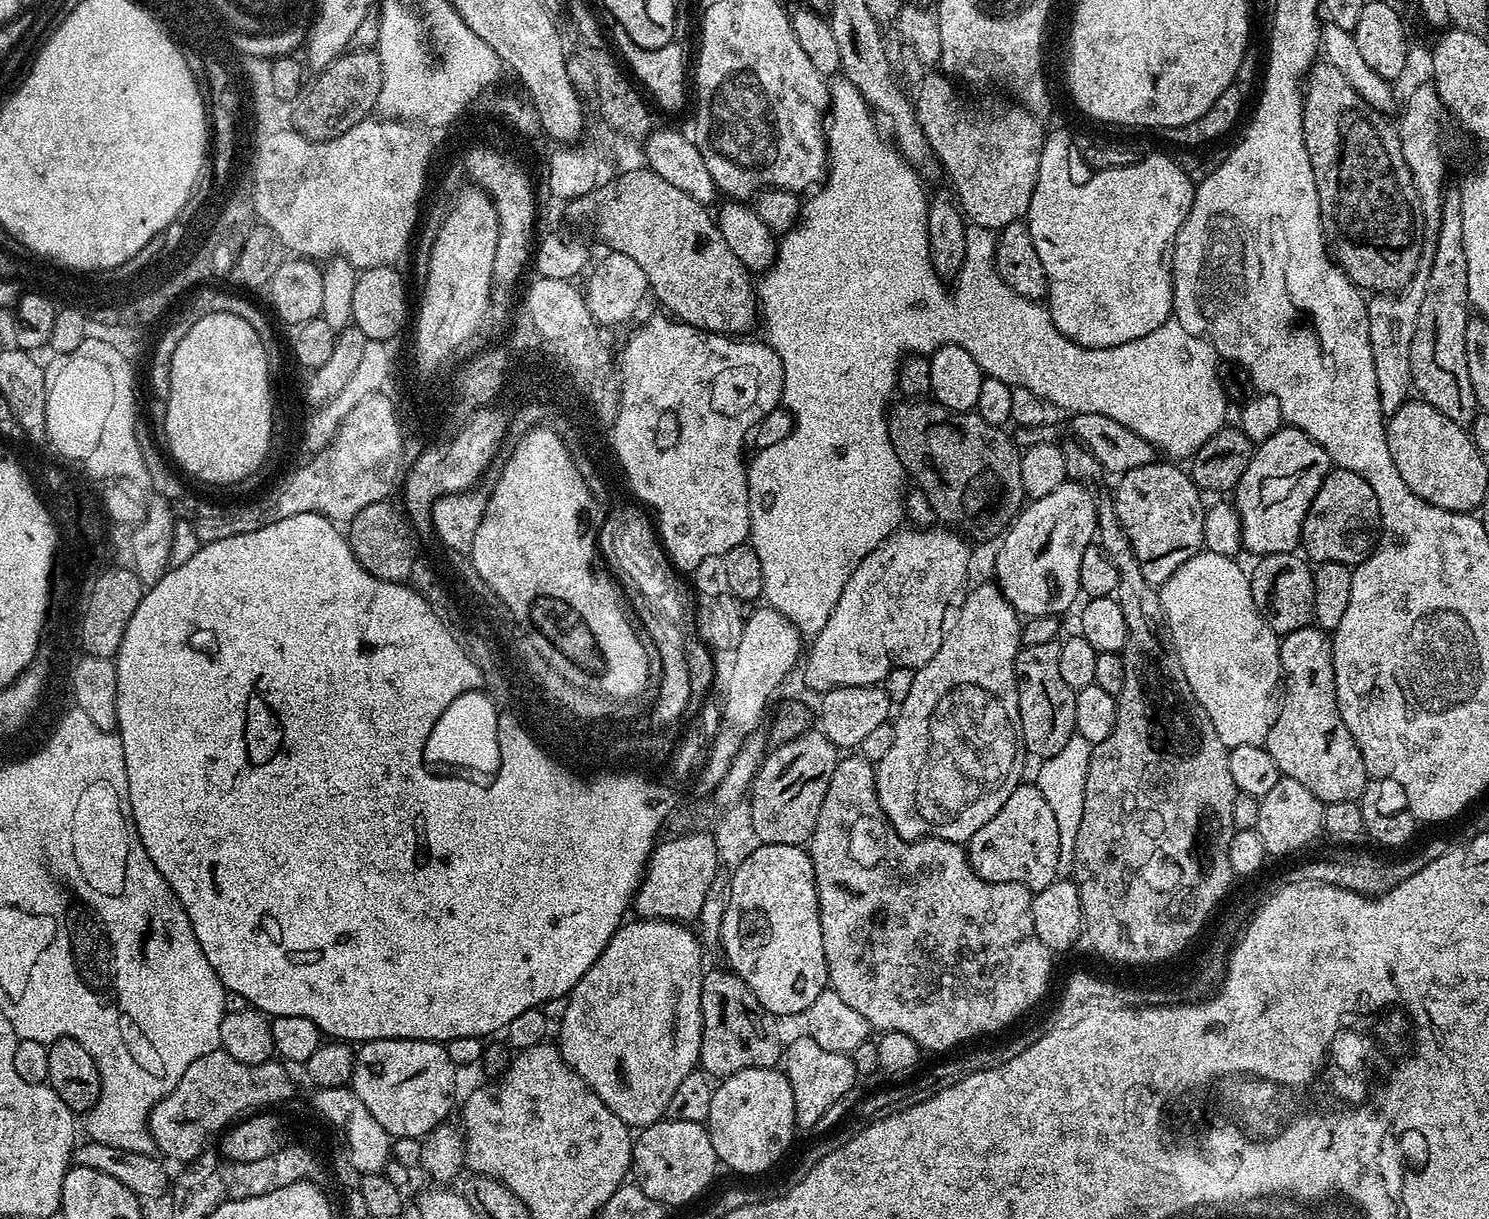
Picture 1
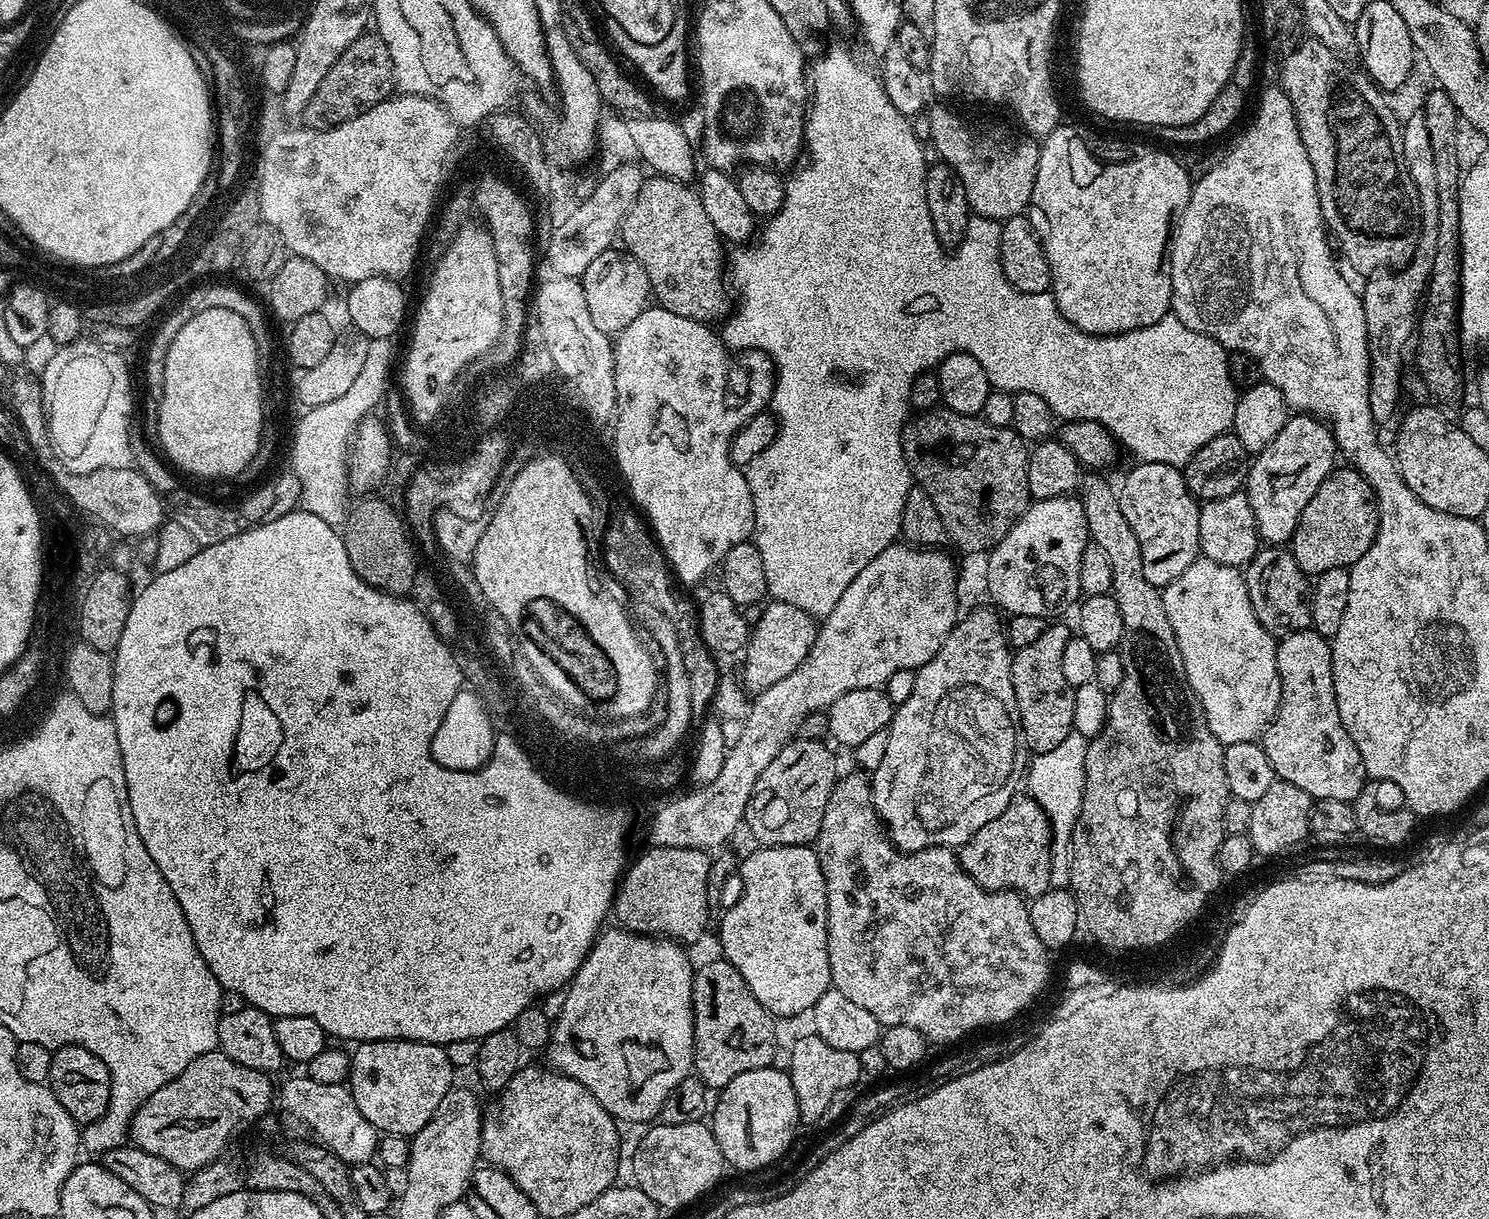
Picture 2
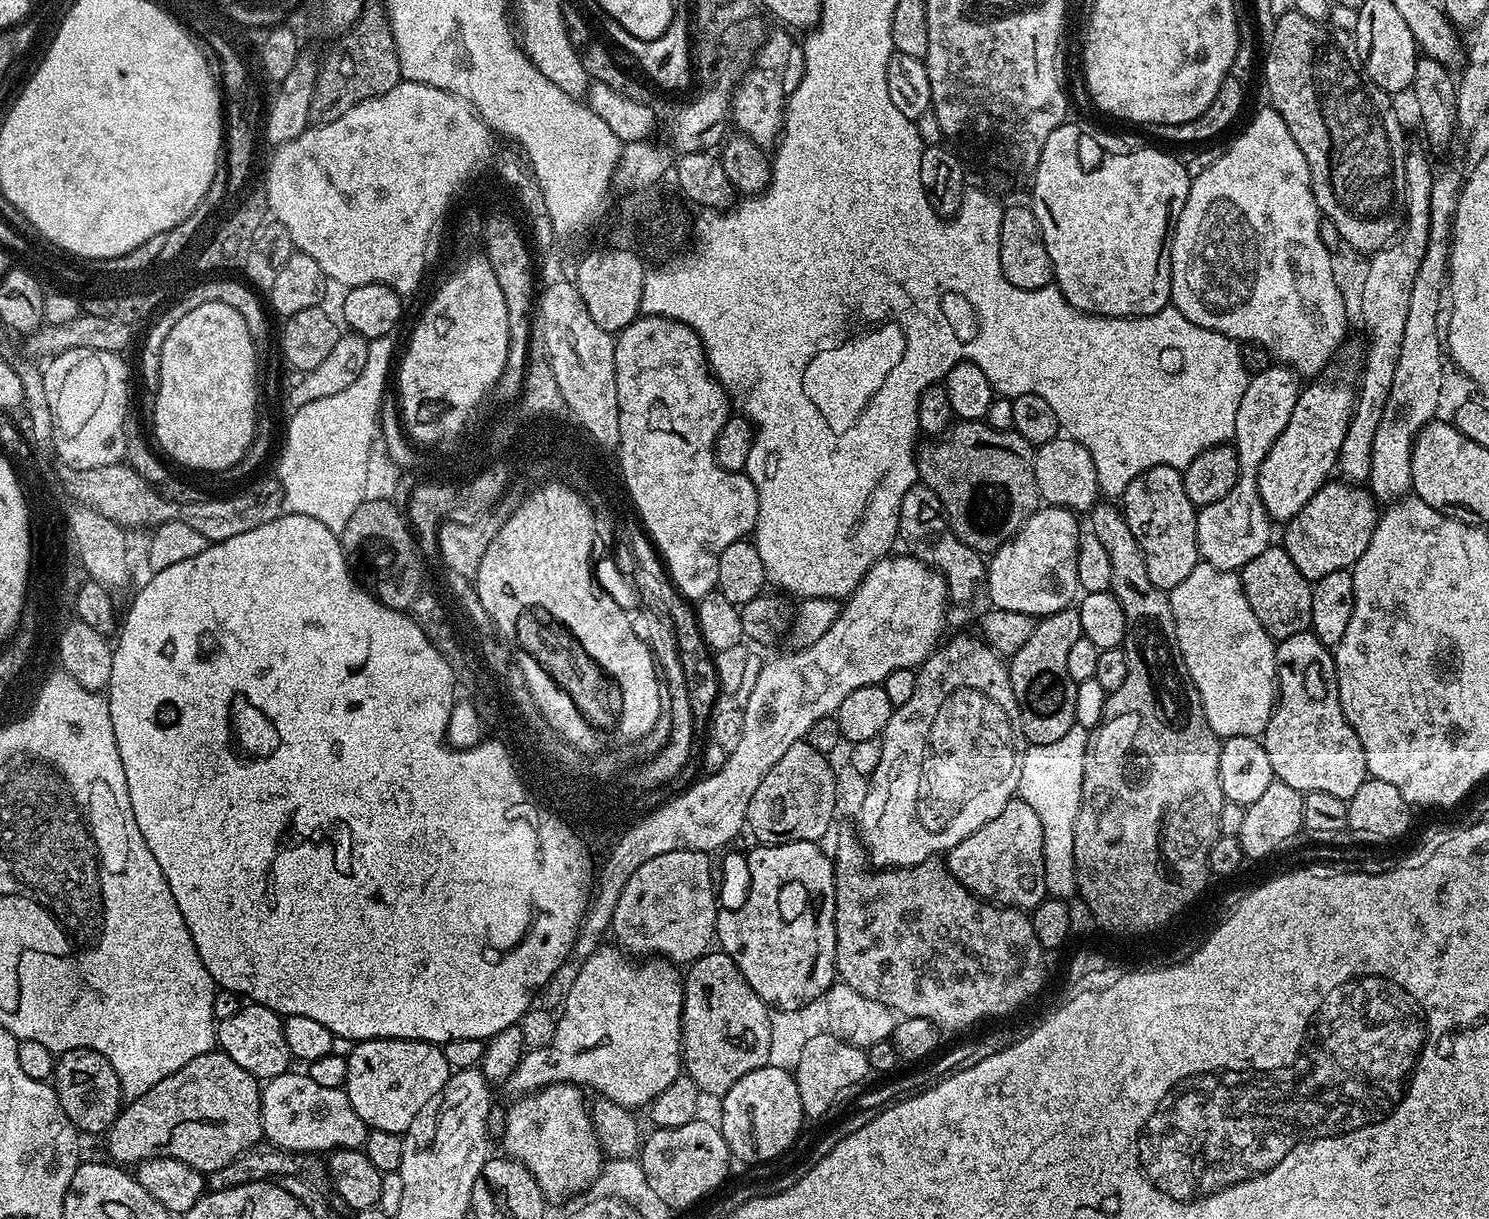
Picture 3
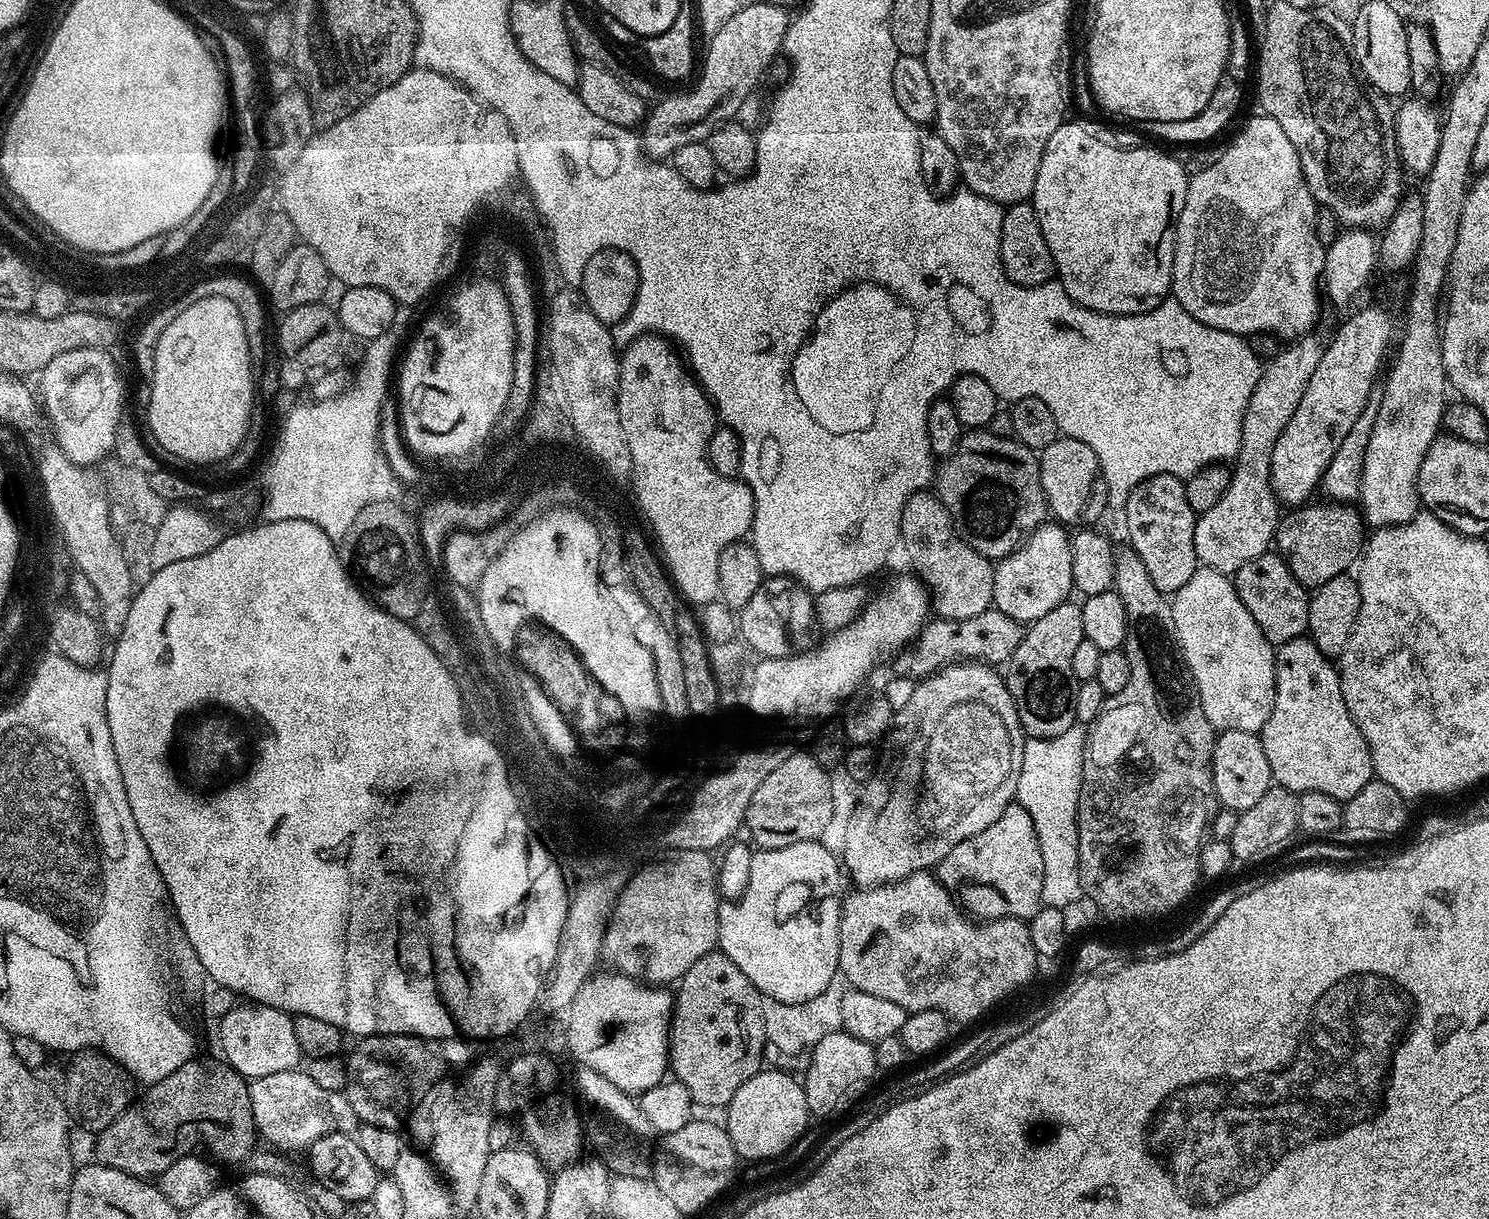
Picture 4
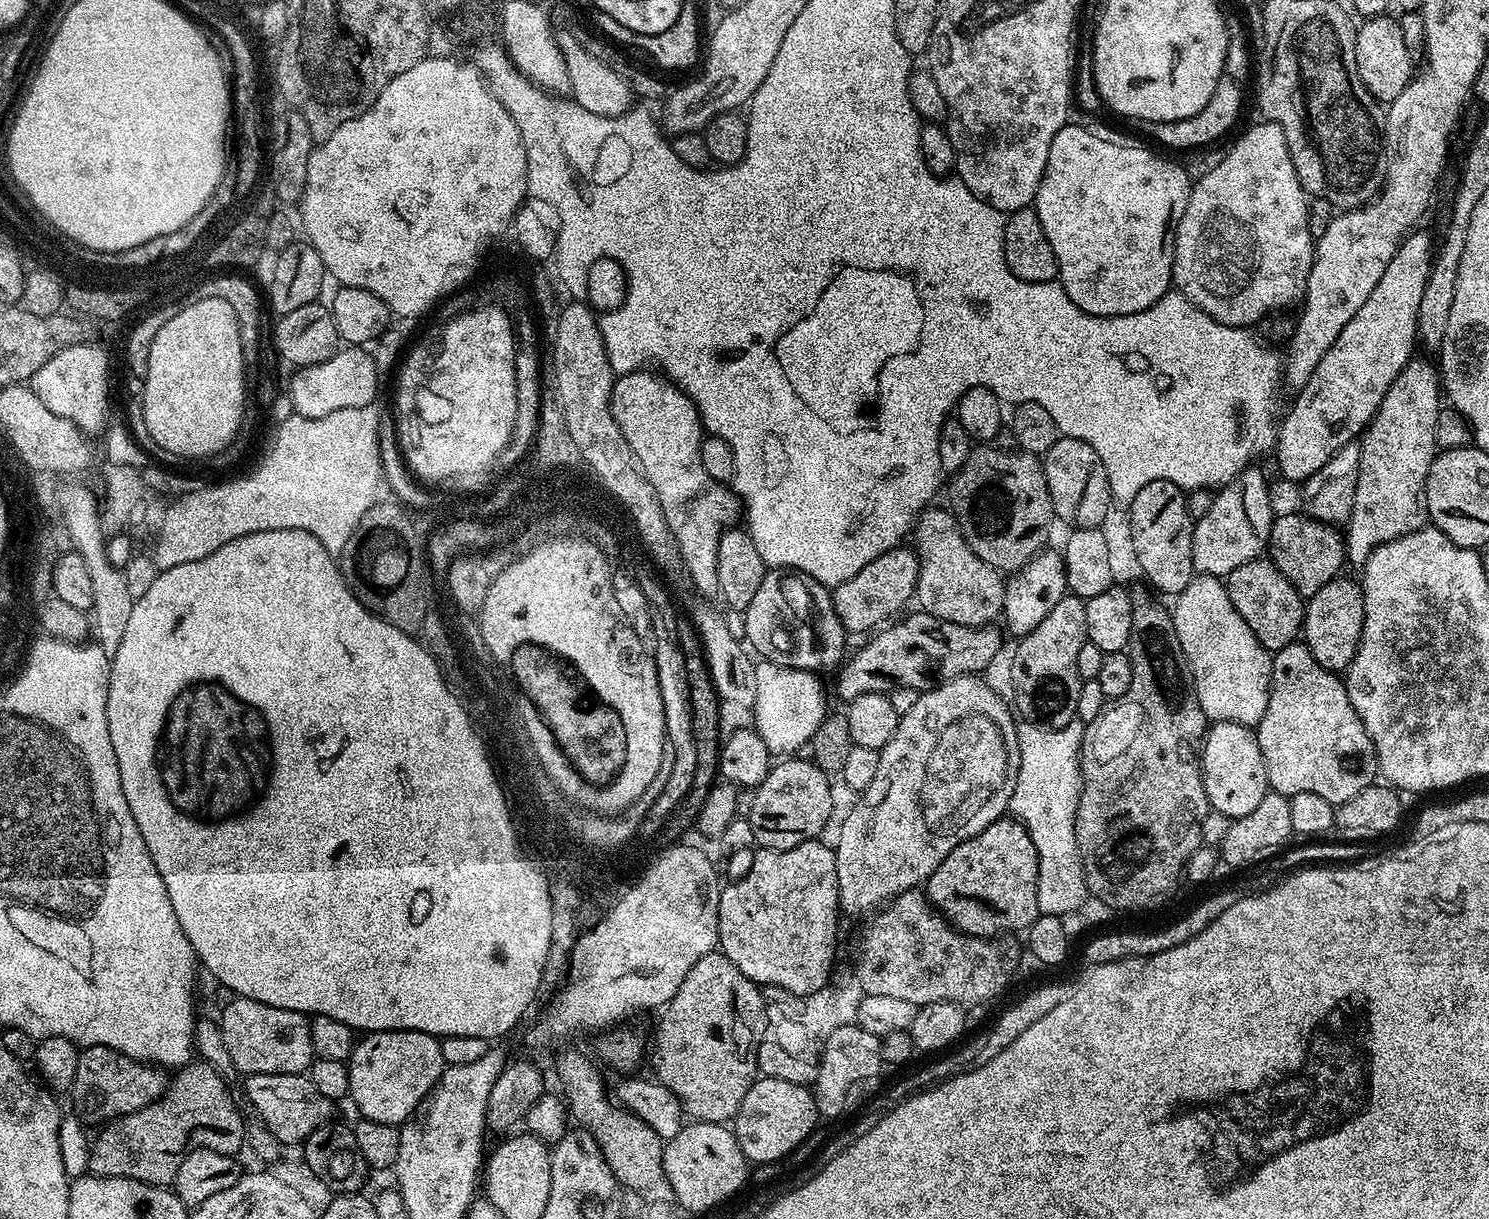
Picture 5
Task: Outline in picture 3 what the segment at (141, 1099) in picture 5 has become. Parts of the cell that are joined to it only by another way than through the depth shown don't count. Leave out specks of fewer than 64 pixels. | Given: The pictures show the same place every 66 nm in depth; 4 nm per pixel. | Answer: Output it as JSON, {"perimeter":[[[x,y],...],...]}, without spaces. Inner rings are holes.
{"perimeter":[[[74,1046],[55,1057],[54,1087],[62,1110],[66,1110],[66,1118],[70,1118],[77,1133],[107,1133],[122,1111],[124,1091],[120,1089],[118,1074],[114,1066],[92,1048]]]}

